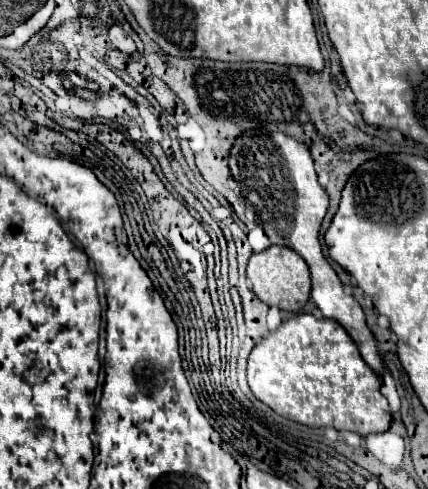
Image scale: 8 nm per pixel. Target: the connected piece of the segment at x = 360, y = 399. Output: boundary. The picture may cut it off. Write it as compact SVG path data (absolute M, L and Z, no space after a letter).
M298 315L284 321L276 331L268 333L248 355L248 385L256 399L266 403L272 411L306 427L334 427L338 431L370 435L384 433L392 423L388 401L380 393L380 377L364 363L348 331L344 331L344 327L332 319Z

